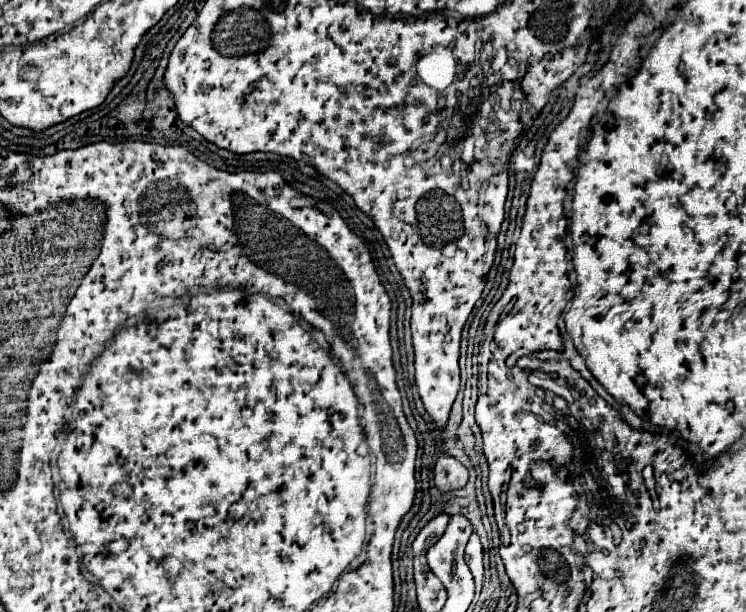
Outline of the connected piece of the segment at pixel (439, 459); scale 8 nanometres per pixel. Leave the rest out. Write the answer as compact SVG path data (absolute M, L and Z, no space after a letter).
M438 450L434 462L433 481L435 487L445 493L462 488L468 480L468 470L454 458L450 458L444 450Z

